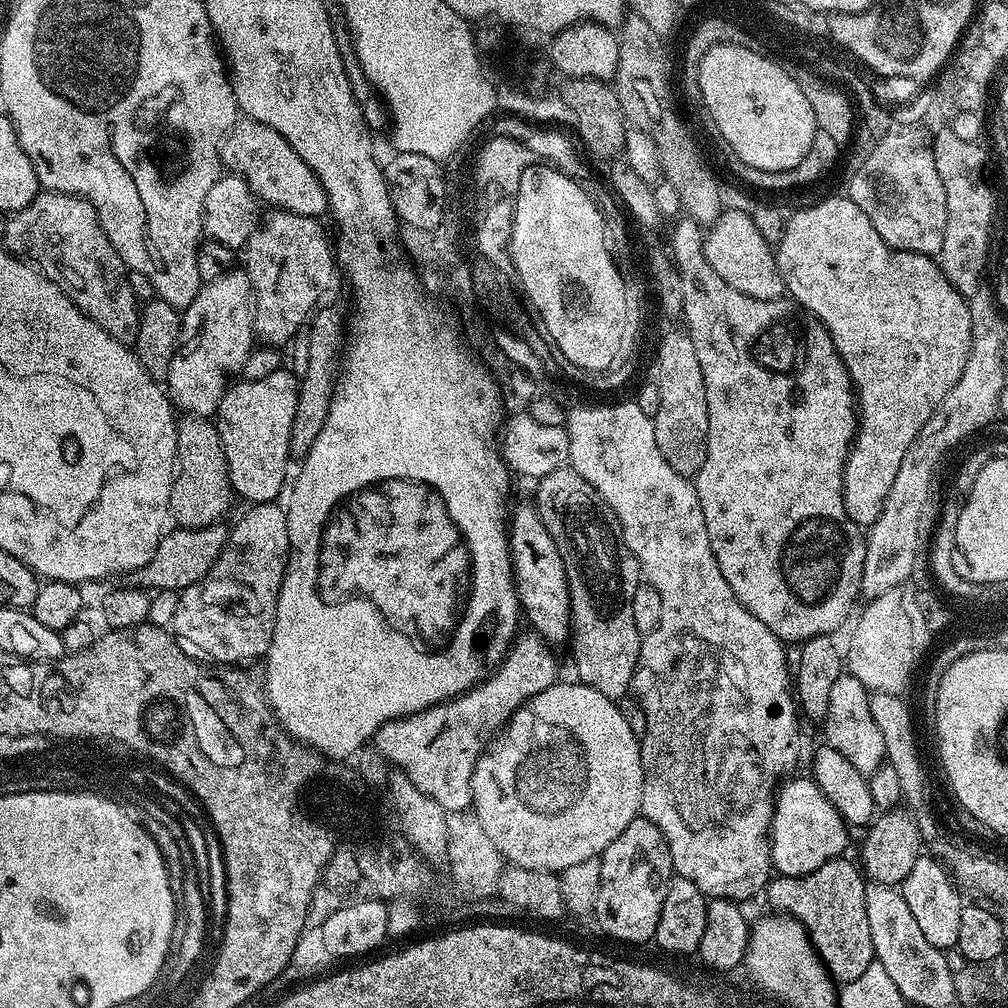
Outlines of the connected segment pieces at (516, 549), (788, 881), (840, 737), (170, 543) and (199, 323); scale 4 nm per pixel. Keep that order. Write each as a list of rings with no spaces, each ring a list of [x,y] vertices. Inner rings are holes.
[[[531,503],[520,504],[511,509],[508,529],[508,548],[512,551],[512,577],[516,583],[516,593],[531,631],[549,645],[557,646],[572,635],[572,611],[570,610],[570,590],[566,578],[566,566],[550,530],[542,526],[535,507]]]
[[[837,858],[827,860],[818,870],[801,876],[777,875],[766,889],[769,909],[792,916],[808,932],[821,963],[833,981],[841,985],[854,982],[874,962],[869,919],[866,916],[866,883],[855,863]]]
[[[842,674],[830,690],[830,710],[822,722],[824,736],[828,739],[825,740],[827,747],[838,750],[838,754],[842,754],[850,766],[865,774],[878,770],[886,760],[882,733],[870,715],[869,695],[868,689],[862,686],[862,682],[858,682],[858,678]]]
[[[223,523],[211,524],[205,528],[181,528],[179,526],[165,531],[160,539],[158,550],[146,566],[127,573],[126,580],[131,587],[145,590],[174,590],[181,593],[184,589],[194,586],[204,575],[211,570],[214,562],[228,545],[229,529]]]
[[[233,270],[205,283],[201,287],[200,293],[194,298],[194,302],[190,302],[190,306],[183,309],[180,322],[180,344],[174,354],[174,362],[170,362],[170,370],[166,377],[168,399],[181,413],[205,418],[211,417],[230,387],[230,381],[233,379],[231,376],[235,372],[237,375],[243,369],[246,358],[253,350],[252,286],[246,271]]]

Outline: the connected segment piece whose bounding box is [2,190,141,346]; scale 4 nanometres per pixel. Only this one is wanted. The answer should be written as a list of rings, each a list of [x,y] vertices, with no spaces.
[[[41,190],[22,210],[8,216],[3,247],[31,262],[118,342],[135,345],[141,305],[128,281],[129,268],[102,230],[96,207],[82,196]]]

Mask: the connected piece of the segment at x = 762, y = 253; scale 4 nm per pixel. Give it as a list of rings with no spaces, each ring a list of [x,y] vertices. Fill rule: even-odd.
[[[729,207],[707,229],[704,236],[704,253],[714,266],[715,272],[725,282],[730,282],[734,290],[742,290],[742,294],[750,294],[750,298],[763,300],[779,300],[785,295],[784,279],[780,268],[776,265],[776,254],[773,245],[762,234],[758,234],[758,226],[754,226],[751,215],[747,211]]]

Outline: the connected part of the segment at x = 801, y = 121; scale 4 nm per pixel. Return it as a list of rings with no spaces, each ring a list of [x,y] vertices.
[[[716,45],[707,50],[702,61],[704,68],[697,74],[700,84],[704,84],[701,105],[708,111],[717,134],[728,143],[727,151],[755,168],[778,169],[796,164],[800,156],[804,156],[808,140],[812,140],[812,112],[808,112],[808,104],[804,104],[804,96],[796,92],[796,84],[792,84],[776,64],[752,56],[752,52],[744,52],[744,48],[719,48]]]

